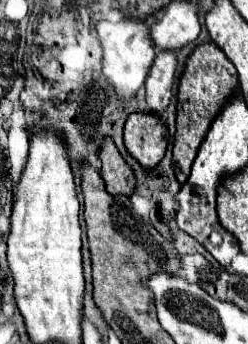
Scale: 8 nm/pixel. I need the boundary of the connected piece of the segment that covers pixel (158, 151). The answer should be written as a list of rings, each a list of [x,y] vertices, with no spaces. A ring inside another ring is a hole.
[[[149,112],[129,114],[125,124],[125,146],[141,166],[157,166],[167,150],[165,122]]]

